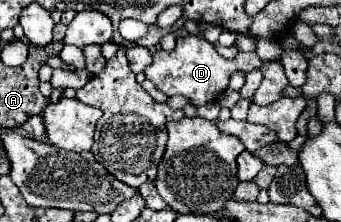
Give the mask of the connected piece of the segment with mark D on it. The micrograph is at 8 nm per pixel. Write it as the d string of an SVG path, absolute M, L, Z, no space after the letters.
M186 35L176 41L174 51L156 51L154 61L150 67L146 67L146 77L162 91L164 95L184 95L192 101L192 105L204 105L208 101L214 101L220 97L220 93L228 87L228 79L234 71L252 71L262 65L260 57L256 53L238 53L236 59L224 59L218 55L212 43L208 43L204 37L198 35Z

